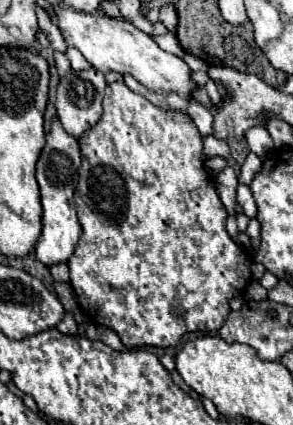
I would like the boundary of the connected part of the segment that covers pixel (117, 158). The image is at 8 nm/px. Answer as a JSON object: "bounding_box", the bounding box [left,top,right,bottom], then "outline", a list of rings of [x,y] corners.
{"bounding_box":[68,81,252,349],"outline":[[[122,81],[106,85],[102,105],[104,105],[102,119],[78,139],[80,151],[82,151],[82,165],[80,165],[80,181],[76,187],[74,201],[76,201],[76,211],[78,211],[78,219],[82,225],[82,235],[80,235],[78,247],[74,249],[72,257],[68,259],[68,267],[70,267],[70,283],[78,297],[80,307],[88,313],[86,315],[88,321],[92,321],[94,325],[106,325],[112,331],[116,331],[128,349],[136,349],[136,347],[144,347],[144,345],[166,349],[166,347],[176,347],[186,333],[196,333],[196,331],[218,333],[218,329],[222,327],[222,321],[226,321],[226,317],[230,313],[228,303],[230,303],[230,299],[234,299],[234,291],[236,291],[236,295],[240,295],[246,289],[246,285],[250,283],[252,275],[250,275],[250,261],[246,265],[248,255],[244,253],[242,247],[236,247],[232,237],[226,233],[226,227],[224,227],[226,209],[220,203],[220,197],[216,193],[216,187],[214,187],[210,175],[204,169],[204,163],[200,161],[204,139],[202,139],[198,127],[182,111],[168,111],[162,107],[156,107],[144,95],[132,93]]]}

